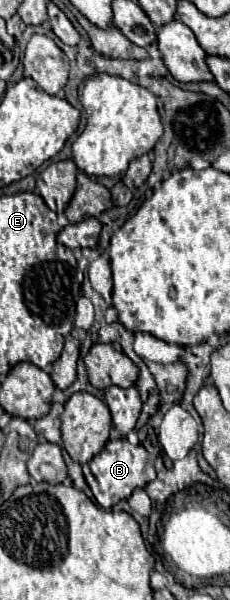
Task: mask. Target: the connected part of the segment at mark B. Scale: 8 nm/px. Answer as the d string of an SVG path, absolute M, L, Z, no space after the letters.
M117 438L109 440L105 448L91 460L91 472L95 480L99 482L101 492L109 494L115 500L125 500L131 496L135 488L143 488L157 477L157 472L153 465L149 463L149 454L143 446L133 446L127 438Z

